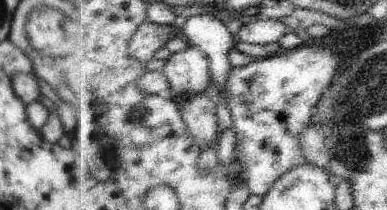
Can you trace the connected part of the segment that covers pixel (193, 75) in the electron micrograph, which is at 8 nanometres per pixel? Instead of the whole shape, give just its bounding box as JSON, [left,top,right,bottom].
[163,45,214,110]

